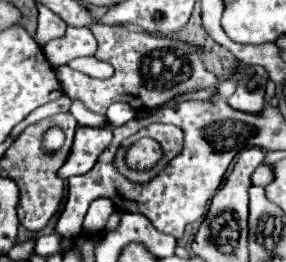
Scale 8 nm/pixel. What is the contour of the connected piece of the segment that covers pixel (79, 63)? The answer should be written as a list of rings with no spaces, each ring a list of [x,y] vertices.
[[[94,56],[78,57],[70,62],[70,68],[82,70],[84,74],[93,78],[110,78],[110,72],[112,72],[110,64],[104,64],[104,62],[96,60]]]

